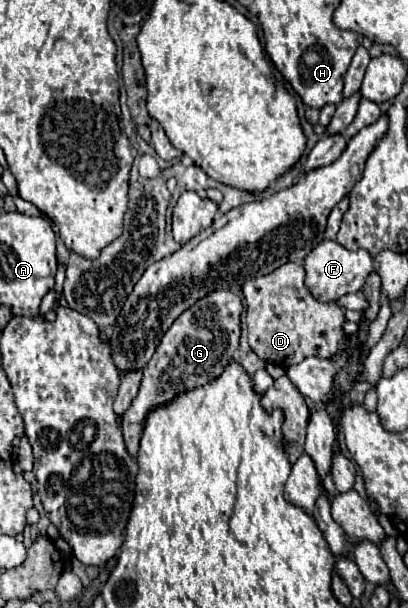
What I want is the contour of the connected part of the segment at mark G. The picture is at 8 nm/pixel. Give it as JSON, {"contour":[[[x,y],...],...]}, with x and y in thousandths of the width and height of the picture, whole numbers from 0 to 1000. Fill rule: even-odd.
{"contour":[[[532,475],[517,479],[507,488],[488,492],[458,512],[449,512],[414,538],[414,544],[400,551],[375,590],[350,607],[346,640],[301,686],[301,725],[311,745],[326,755],[341,738],[341,715],[350,706],[355,683],[375,669],[419,660],[429,650],[458,640],[493,637],[547,613],[551,600],[566,594],[566,587],[581,581],[586,571],[591,515],[596,515],[591,488],[571,479]]]}

